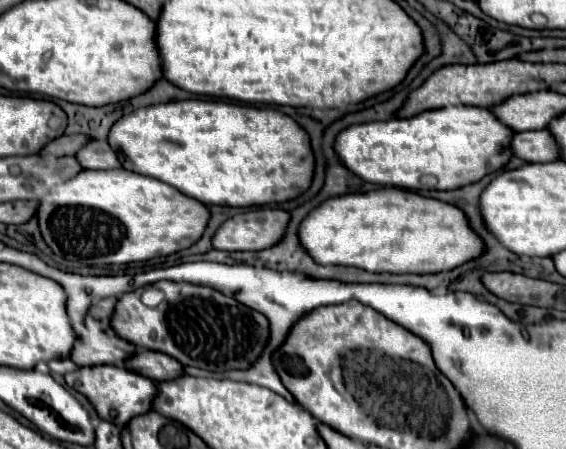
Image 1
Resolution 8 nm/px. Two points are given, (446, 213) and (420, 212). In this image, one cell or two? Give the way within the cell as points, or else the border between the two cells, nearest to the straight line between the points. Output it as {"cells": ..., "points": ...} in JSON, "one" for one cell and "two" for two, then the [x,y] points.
{"cells":"one","points":[[433,219]]}

